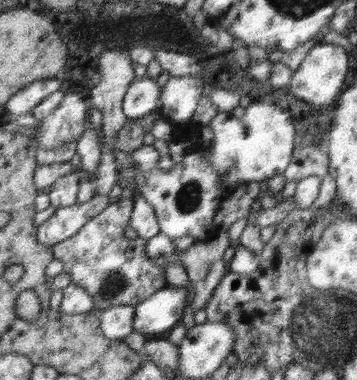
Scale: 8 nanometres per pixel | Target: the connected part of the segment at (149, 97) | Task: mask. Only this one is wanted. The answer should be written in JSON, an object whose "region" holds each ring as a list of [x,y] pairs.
{"region":[[[144,76],[137,78],[122,99],[122,110],[128,119],[138,123],[146,115],[149,115],[160,103],[162,81],[153,81]]]}

